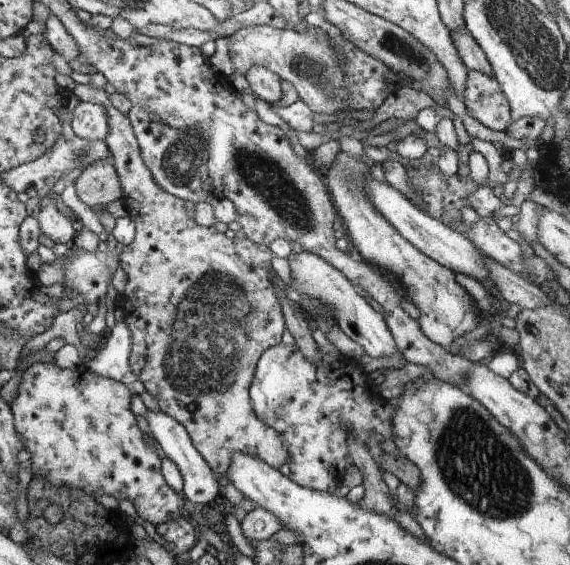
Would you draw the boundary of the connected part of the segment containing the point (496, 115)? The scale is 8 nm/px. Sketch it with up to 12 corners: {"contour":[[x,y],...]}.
{"contour":[[469,70],[461,100],[467,115],[505,131],[509,100],[494,75]]}

